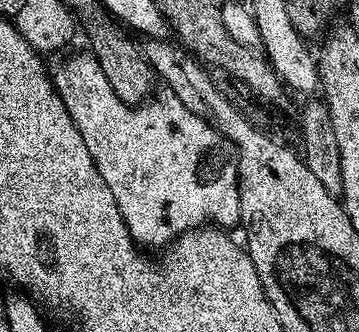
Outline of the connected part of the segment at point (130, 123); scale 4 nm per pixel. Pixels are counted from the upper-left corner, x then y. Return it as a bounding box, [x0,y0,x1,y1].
[54,50,218,250]

